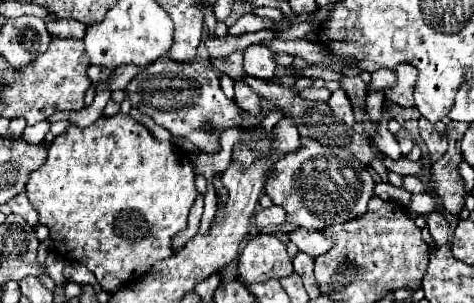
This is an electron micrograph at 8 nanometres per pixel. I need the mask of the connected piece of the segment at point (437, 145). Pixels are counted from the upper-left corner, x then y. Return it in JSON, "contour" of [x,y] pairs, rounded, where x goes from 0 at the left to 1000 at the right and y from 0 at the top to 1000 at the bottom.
{"contour":[[[897,386],[884,393],[884,446],[901,479],[901,505],[905,525],[918,538],[939,512],[939,485],[943,485],[943,446],[939,446],[939,406],[905,406],[897,399]]]}

